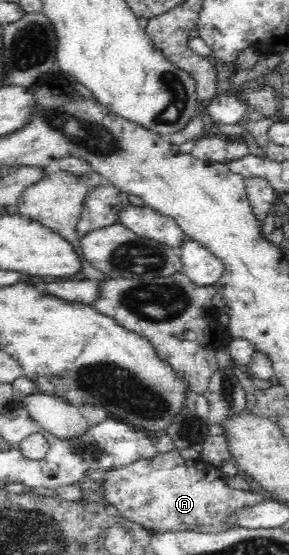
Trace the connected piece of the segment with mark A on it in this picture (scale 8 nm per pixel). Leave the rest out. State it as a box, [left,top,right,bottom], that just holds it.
[100,448,264,532]

